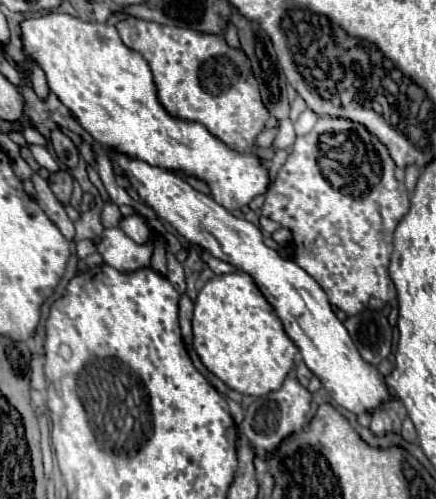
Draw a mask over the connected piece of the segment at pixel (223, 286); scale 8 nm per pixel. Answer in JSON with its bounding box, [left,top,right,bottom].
[193,273,297,397]

